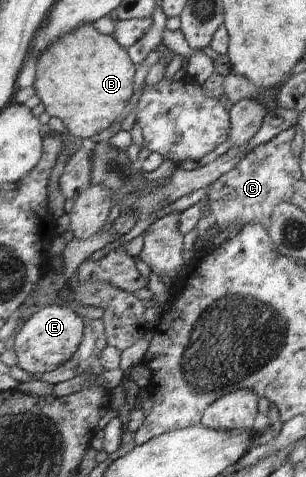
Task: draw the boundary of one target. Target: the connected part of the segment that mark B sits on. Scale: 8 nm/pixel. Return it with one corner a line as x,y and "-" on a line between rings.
83,23
68,35
55,40
46,49
36,52
36,75
33,87
35,94
45,106
47,114
61,120
69,136
89,138
97,132
109,128
125,110
133,96
133,78
137,65
131,60
127,49
121,46
113,34
101,34
92,23

